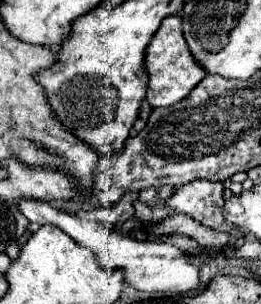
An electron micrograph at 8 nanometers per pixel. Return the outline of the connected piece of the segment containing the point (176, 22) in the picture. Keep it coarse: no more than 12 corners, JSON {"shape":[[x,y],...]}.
{"shape":[[181,16],[147,46],[147,102],[183,100],[205,70],[183,38]]}

